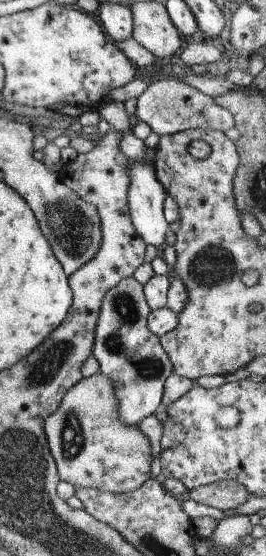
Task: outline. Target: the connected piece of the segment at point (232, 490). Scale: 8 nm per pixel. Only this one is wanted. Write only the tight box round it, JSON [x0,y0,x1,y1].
[186,479,249,511]

